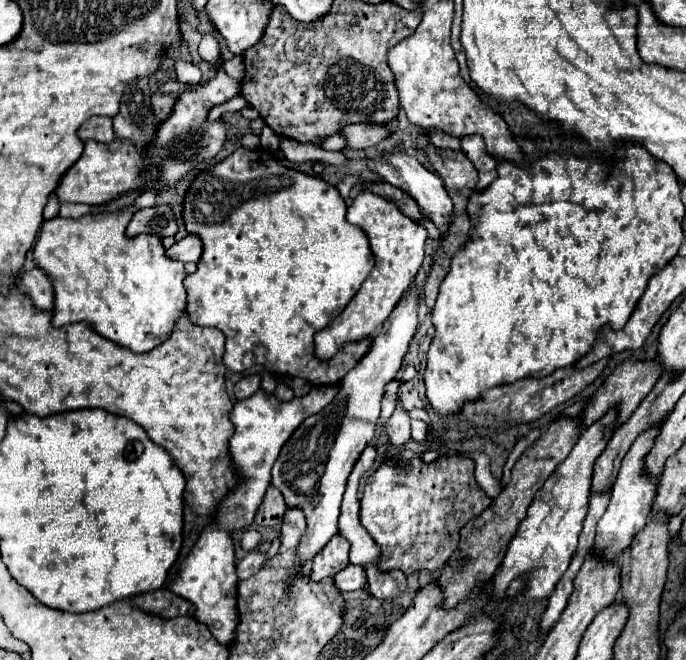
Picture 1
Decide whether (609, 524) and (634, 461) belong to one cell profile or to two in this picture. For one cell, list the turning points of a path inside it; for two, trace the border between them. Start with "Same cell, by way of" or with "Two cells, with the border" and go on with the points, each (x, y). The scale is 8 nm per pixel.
Same cell, by way of (626, 487)

